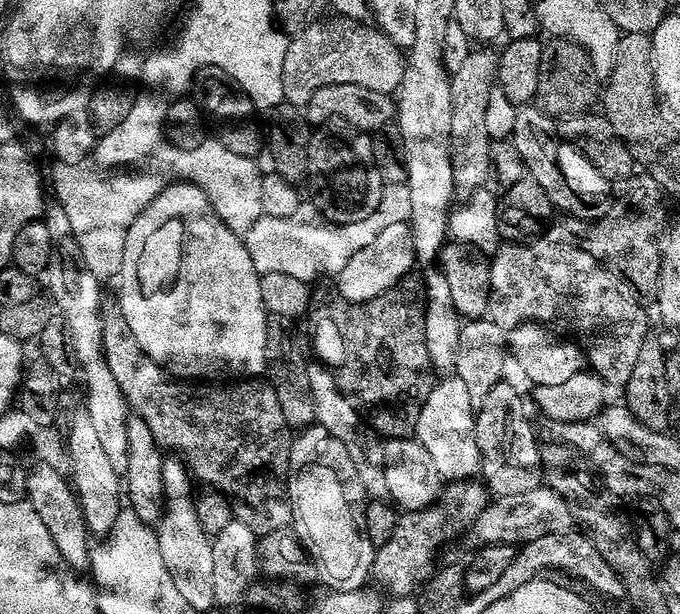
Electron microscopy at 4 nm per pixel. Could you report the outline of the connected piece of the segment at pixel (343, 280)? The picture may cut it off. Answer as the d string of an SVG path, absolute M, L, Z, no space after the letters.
M394 222L394 226L386 226L374 242L362 246L354 258L342 266L342 270L335 277L336 284L340 287L339 299L348 300L351 304L365 304L368 300L378 298L386 290L400 283L409 275L412 264L417 263L414 250L414 238L411 227L405 222Z

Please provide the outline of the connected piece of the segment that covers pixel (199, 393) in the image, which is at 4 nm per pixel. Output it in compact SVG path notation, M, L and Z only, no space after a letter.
M108 310L104 314L104 325L102 326L102 346L104 347L104 357L110 366L110 374L114 374L114 382L118 382L118 386L122 390L122 394L128 400L129 409L134 410L135 415L140 416L146 422L146 426L150 426L150 434L154 434L157 444L161 449L170 451L172 454L179 454L186 461L193 477L197 481L200 480L204 484L209 484L209 489L222 492L232 502L233 517L242 522L246 522L246 526L250 526L250 530L256 532L257 537L265 536L271 532L283 532L292 523L292 501L288 498L288 474L290 462L290 450L294 439L293 429L288 427L286 418L282 415L282 406L278 403L278 394L274 394L272 385L264 378L240 378L235 382L181 382L179 379L173 378L169 373L165 372L160 365L154 362L154 358L150 358L138 346L138 338L134 338L134 334L130 331L130 326L126 326L126 318L118 310Z

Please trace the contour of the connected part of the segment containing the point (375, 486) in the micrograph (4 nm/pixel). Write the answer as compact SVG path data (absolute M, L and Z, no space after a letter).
M319 362L308 365L310 378L310 394L314 402L315 423L321 424L342 446L346 446L346 454L350 454L350 462L354 462L354 470L358 470L358 478L362 478L365 493L372 498L388 496L386 488L386 470L384 469L384 445L381 437L368 426L368 421L360 415L360 411L338 390L338 382L332 377L332 371Z

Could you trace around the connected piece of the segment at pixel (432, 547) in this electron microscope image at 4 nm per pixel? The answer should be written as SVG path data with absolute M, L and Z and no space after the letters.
M479 479L453 480L443 485L435 504L413 512L401 511L397 515L390 542L376 549L372 563L372 576L377 580L375 583L381 589L389 588L396 596L411 597L431 575L440 547L455 536L456 539L463 537L476 516L486 510L489 499L490 493Z

